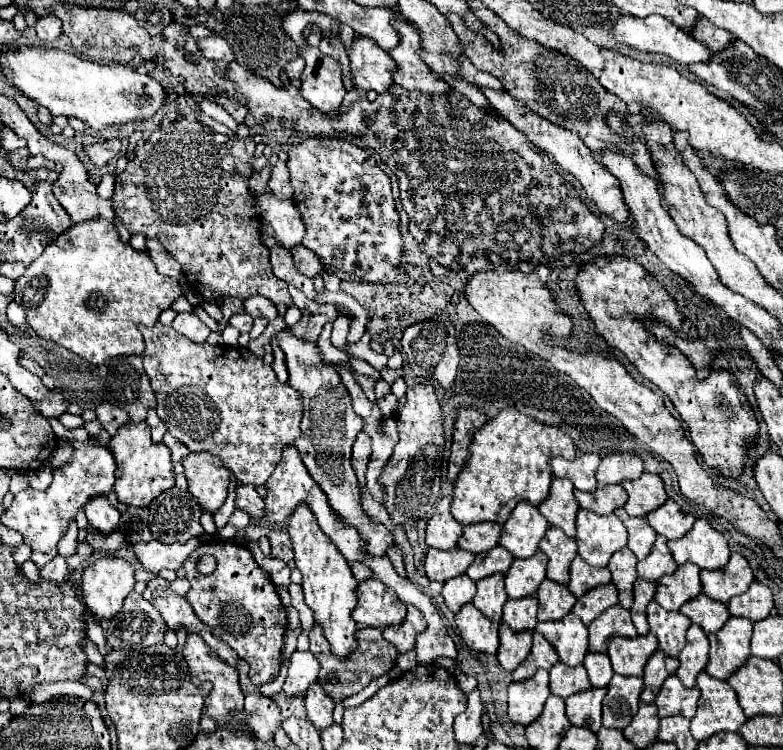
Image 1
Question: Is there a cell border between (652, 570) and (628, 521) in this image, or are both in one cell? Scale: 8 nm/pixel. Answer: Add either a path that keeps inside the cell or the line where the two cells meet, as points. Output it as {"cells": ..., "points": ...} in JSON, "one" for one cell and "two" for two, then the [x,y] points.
{"cells":"two","points":[[638,560],[643,560],[645,559],[645,557],[647,557],[647,555],[649,555],[658,535]]}

